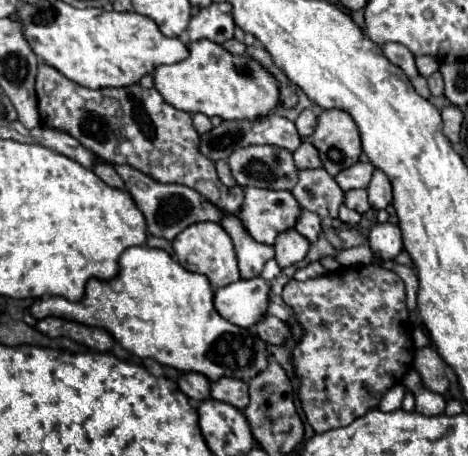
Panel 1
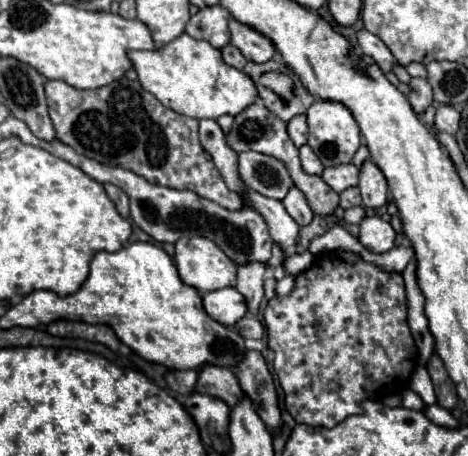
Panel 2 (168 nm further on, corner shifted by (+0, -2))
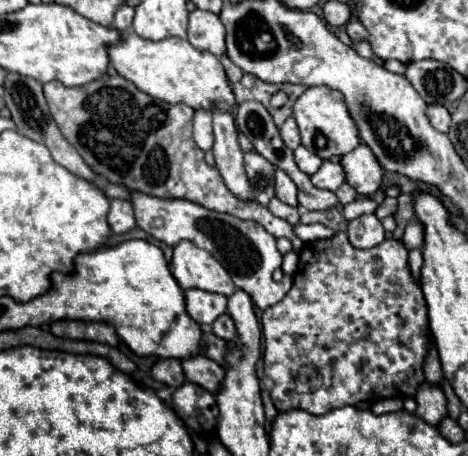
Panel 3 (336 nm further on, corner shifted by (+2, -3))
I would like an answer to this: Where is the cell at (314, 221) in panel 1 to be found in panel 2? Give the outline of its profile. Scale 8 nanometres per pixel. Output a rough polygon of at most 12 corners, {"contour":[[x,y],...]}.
{"contour":[[296,186],[282,200],[298,226],[310,224],[310,210]]}

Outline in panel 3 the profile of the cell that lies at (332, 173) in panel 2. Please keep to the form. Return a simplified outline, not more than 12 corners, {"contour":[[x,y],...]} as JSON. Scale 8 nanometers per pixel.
{"contour":[[324,161],[312,175],[318,189],[336,191],[346,181],[340,163]]}

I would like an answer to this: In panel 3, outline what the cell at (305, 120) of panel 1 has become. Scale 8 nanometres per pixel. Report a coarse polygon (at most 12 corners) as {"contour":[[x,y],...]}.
{"contour":[[294,117],[280,127],[286,147],[300,145],[300,133]]}

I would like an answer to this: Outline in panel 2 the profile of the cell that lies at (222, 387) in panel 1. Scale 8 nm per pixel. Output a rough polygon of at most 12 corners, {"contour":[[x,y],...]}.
{"contour":[[204,364],[196,390],[230,408],[242,388],[230,368]]}

